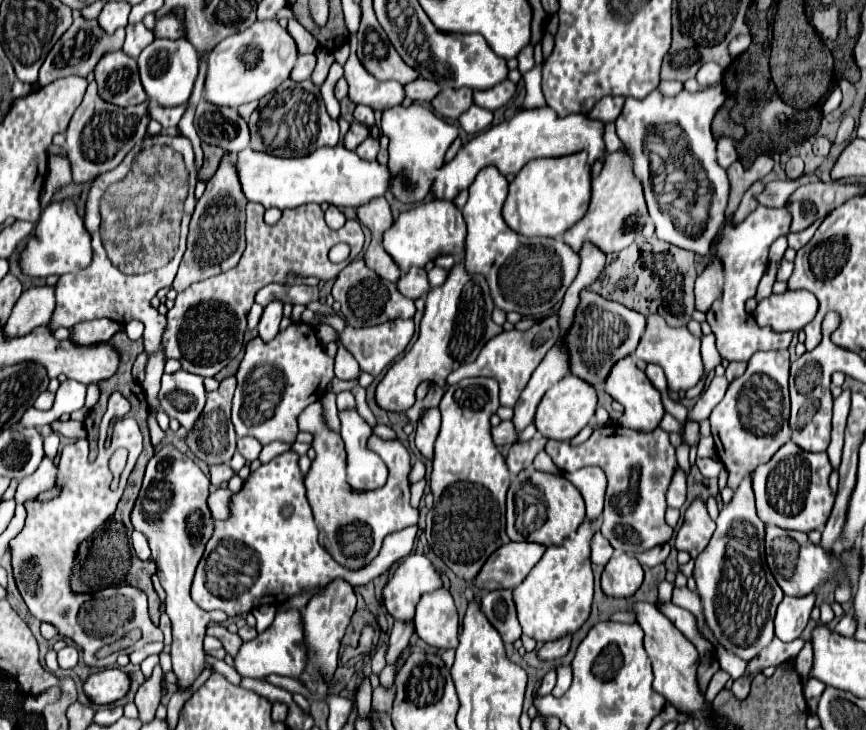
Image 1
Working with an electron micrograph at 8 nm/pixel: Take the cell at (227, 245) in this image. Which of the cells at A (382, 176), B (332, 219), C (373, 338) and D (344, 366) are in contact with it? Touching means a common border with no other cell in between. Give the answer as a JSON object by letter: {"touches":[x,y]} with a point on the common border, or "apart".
{"A":{"touches":[239,180]},"B":"apart","C":"apart","D":"apart"}

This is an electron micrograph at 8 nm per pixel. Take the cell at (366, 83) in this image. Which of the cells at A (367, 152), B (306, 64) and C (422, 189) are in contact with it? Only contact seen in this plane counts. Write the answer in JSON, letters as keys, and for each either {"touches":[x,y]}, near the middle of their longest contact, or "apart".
{"A":"apart","B":"apart","C":{"touches":[390,107]}}

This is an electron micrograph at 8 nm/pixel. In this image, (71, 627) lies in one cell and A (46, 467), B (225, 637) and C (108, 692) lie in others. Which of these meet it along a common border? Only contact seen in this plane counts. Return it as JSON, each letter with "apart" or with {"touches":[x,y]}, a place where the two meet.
{"A":{"touches":[56,475]},"B":"apart","C":{"touches":[108,667]}}

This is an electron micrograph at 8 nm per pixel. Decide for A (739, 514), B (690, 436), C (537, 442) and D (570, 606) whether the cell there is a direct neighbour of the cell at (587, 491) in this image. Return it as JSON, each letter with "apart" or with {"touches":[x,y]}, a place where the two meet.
{"A":"apart","B":"apart","C":"apart","D":{"touches":[591,520]}}

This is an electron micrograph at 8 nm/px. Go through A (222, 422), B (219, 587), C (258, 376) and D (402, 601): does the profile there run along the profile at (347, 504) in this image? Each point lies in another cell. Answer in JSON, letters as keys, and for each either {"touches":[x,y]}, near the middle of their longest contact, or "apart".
{"A":"apart","B":{"touches":[328,551]},"C":{"touches":[302,411]},"D":"apart"}

